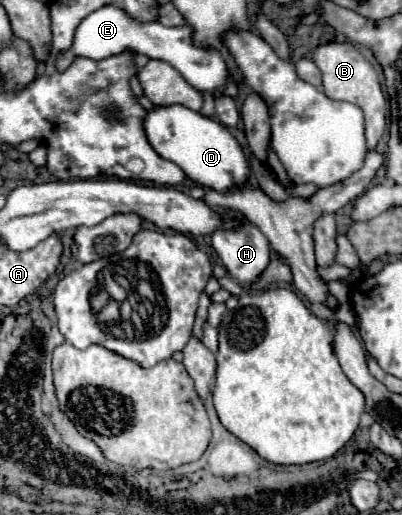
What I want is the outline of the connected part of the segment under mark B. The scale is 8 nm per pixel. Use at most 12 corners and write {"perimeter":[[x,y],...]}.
{"perimeter":[[352,43],[314,51],[324,93],[358,105],[366,143],[386,129],[378,73]]}

